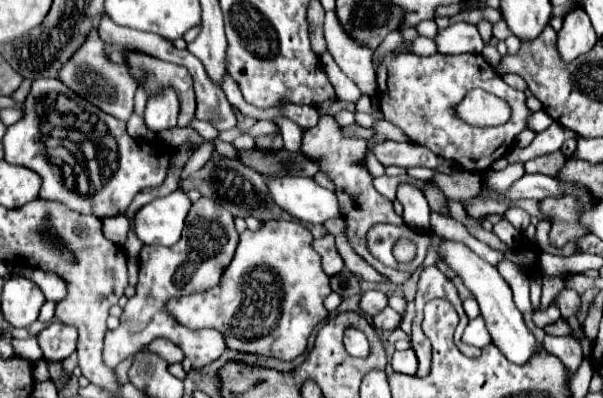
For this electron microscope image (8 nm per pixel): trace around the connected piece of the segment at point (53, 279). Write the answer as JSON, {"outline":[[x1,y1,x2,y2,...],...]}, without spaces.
{"outline":[[39,268,31,270,31,280,43,290,47,300,63,300,67,296,67,282,63,282,63,278,51,274,51,272,43,272]]}

